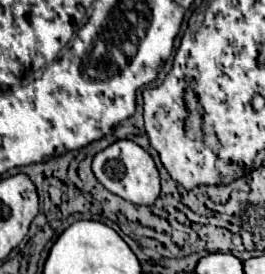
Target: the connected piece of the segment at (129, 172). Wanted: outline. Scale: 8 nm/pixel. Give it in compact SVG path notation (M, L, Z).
M117 140L115 144L101 150L93 158L93 174L109 192L121 196L123 200L127 200L131 204L151 206L157 200L159 192L161 192L159 172L153 164L153 158L141 146L137 146L131 140Z

